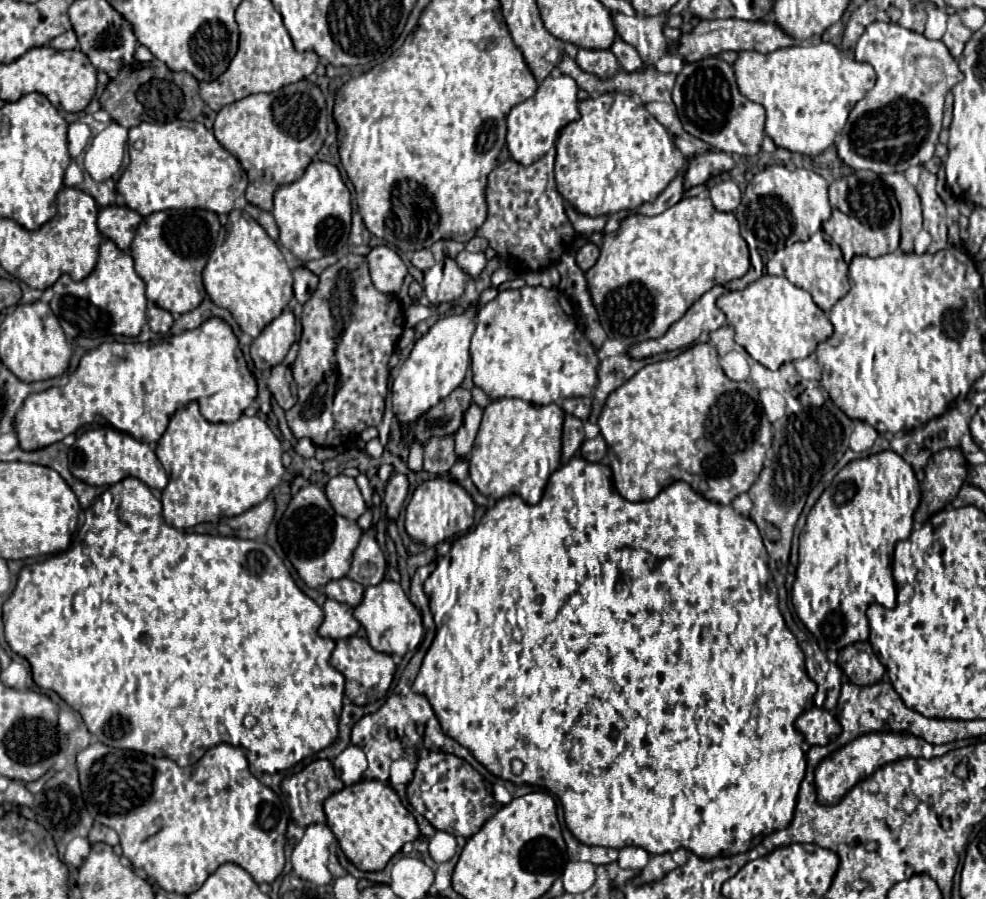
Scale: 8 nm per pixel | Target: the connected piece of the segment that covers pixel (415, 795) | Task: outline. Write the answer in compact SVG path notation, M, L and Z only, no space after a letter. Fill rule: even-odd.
M433 750L425 758L417 760L415 776L411 784L407 784L407 800L421 816L425 816L431 822L433 828L463 838L471 838L475 832L479 832L485 820L489 820L501 808L501 804L493 798L491 782L487 782L463 758L457 758L441 750ZM465 780L471 780L477 790L471 792L463 788Z

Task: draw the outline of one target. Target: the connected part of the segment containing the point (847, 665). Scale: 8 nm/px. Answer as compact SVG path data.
M857 642L843 648L839 652L837 664L857 686L877 684L885 674L885 666L879 662L869 642Z

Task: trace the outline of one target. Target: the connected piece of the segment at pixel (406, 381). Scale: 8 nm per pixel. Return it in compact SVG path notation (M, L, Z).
M475 306L465 308L461 314L447 314L415 342L409 358L403 362L399 376L393 382L393 410L401 424L415 422L423 412L449 396L463 382L469 368L469 342L475 332L475 316Z

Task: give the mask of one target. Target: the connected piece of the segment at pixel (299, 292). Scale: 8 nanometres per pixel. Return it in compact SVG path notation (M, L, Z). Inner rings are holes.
M295 268L293 280L295 280L295 282L293 282L295 298L297 298L299 304L305 304L305 302L311 298L311 294L315 292L319 278L317 278L315 274L311 274L309 270L305 270L305 268Z

